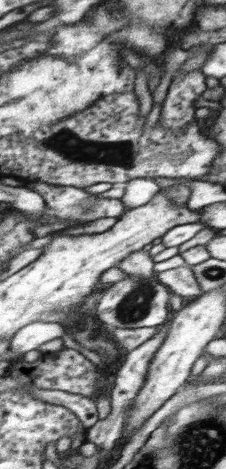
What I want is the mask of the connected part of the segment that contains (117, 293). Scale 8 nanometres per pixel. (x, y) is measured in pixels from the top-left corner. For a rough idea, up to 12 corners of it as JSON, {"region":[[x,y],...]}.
{"region":[[141,249],[117,265],[94,317],[108,328],[164,324],[169,290]]}

